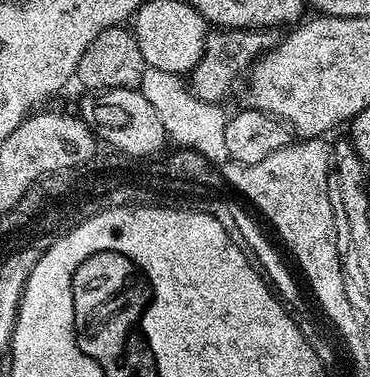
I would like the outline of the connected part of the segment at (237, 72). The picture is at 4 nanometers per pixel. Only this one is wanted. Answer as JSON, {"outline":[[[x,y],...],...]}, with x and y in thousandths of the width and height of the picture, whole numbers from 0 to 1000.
{"outline":[[[581,74],[559,85],[557,122],[541,167],[508,196],[508,233],[538,265],[559,273],[608,271],[608,257],[643,225],[643,212],[673,196],[684,170],[746,117],[743,90],[705,77],[603,77]]]}

